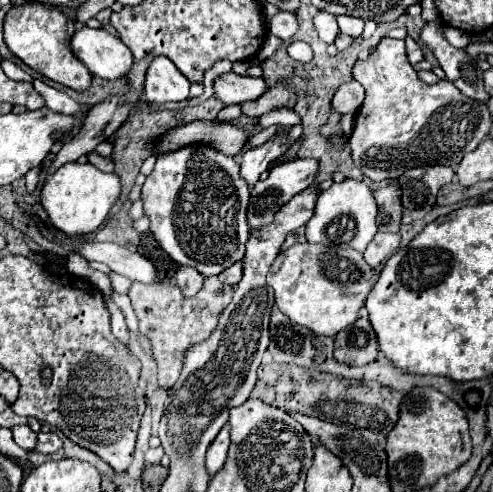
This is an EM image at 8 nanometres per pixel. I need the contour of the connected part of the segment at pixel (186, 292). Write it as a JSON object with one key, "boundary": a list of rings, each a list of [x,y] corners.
{"boundary":[[[179,268],[177,274],[175,274],[175,280],[177,280],[177,286],[181,288],[183,296],[195,296],[201,286],[203,286],[203,276],[195,270],[195,268]]]}

